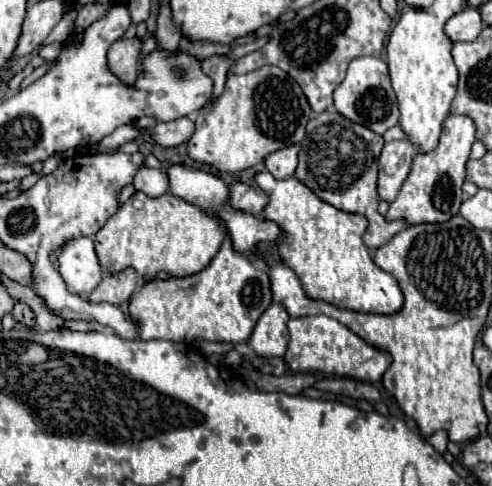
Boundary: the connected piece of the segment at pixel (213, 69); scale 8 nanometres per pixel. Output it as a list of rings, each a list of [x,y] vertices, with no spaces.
[[[213,55],[209,59],[203,59],[201,63],[201,69],[205,71],[205,75],[209,75],[213,81],[215,81],[215,89],[213,89],[213,99],[215,101],[221,93],[223,93],[223,87],[225,87],[225,77],[227,77],[227,69],[233,61],[231,59],[225,59],[221,55]]]

